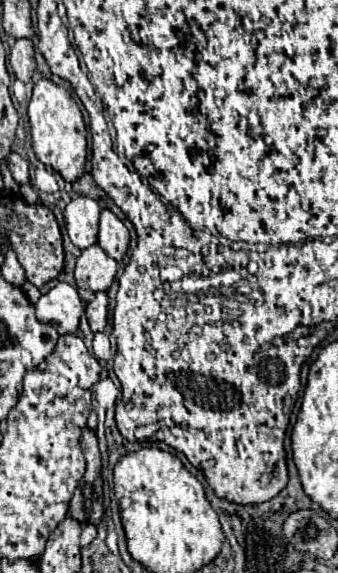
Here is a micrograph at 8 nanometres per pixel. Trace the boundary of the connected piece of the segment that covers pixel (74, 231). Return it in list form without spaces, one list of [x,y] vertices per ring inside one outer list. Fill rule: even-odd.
[[[77,195],[65,207],[65,227],[75,247],[87,249],[97,243],[97,225],[99,225],[101,207],[97,201]]]

